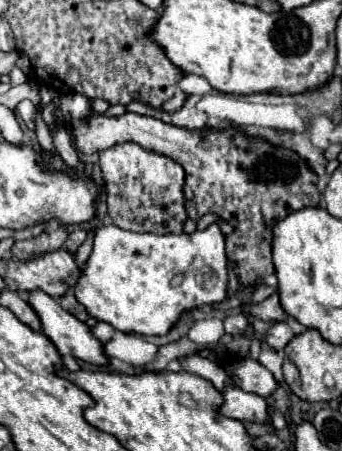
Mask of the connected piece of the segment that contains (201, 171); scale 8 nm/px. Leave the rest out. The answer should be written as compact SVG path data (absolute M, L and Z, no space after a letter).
M93 113L77 121L69 119L67 123L75 137L75 147L81 153L101 153L111 145L131 141L177 161L185 169L183 195L187 217L197 221L213 213L233 225L233 233L225 235L227 257L243 289L255 287L263 283L267 275L275 273L271 257L273 223L285 219L291 211L319 207L317 173L307 167L301 155L287 147L271 145L261 137L251 137L235 127L189 131L137 113L125 113L121 117Z

